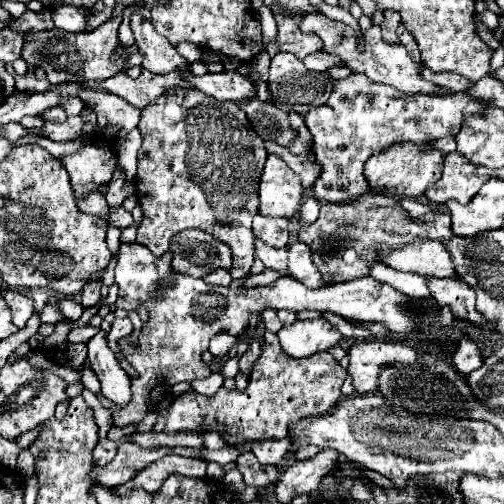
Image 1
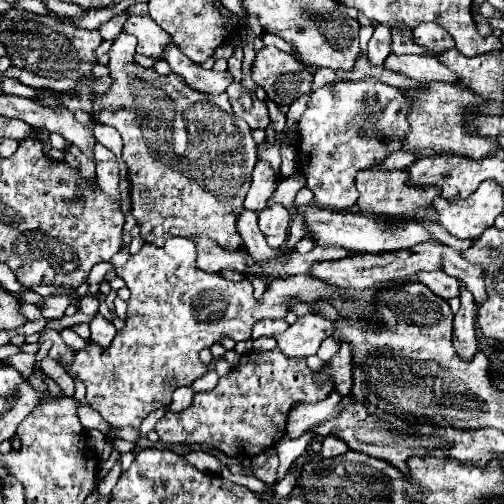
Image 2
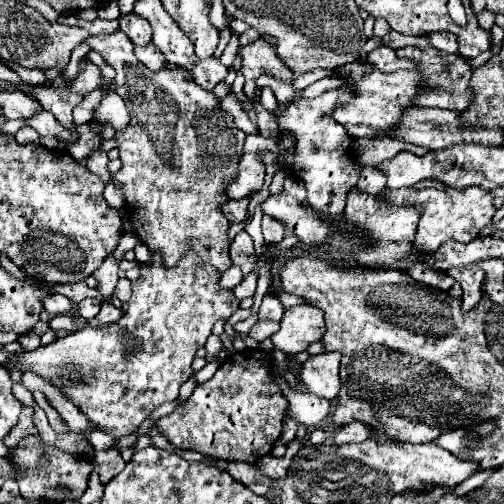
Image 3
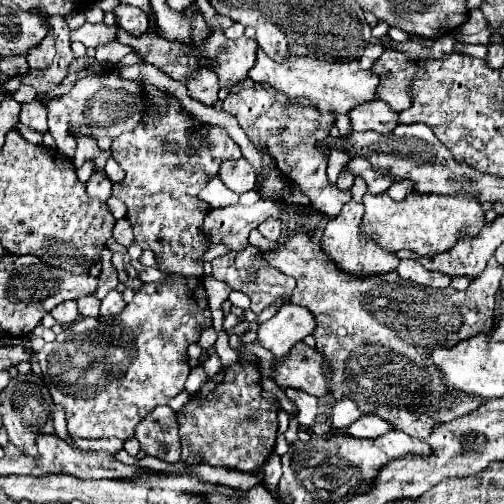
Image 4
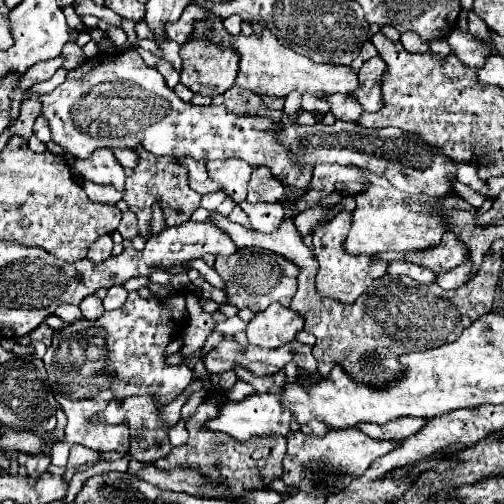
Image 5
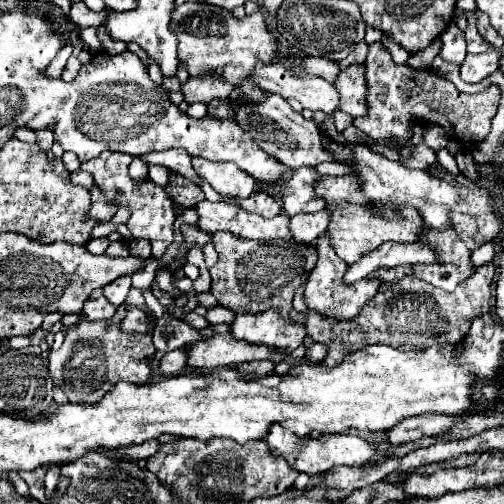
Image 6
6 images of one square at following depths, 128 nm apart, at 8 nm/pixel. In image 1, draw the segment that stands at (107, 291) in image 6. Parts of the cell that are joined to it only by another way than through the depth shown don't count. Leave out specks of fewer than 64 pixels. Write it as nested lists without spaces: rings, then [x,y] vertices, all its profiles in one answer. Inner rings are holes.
[[[106,332],[96,334],[88,342],[88,360],[102,384],[102,396],[108,398],[110,402],[114,402],[116,406],[124,408],[132,398],[130,378],[120,368],[118,360],[114,358],[114,352],[108,348]]]

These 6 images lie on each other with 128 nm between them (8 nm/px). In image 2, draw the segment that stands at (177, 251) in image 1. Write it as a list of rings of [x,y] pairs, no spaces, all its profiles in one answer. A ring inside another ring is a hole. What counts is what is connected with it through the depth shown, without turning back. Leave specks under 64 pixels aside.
[[[190,236],[190,240],[196,244],[196,252],[198,252],[196,268],[202,270],[202,272],[216,274],[216,272],[220,272],[224,268],[244,264],[244,258],[238,252],[228,252],[228,250],[220,248],[208,236]]]

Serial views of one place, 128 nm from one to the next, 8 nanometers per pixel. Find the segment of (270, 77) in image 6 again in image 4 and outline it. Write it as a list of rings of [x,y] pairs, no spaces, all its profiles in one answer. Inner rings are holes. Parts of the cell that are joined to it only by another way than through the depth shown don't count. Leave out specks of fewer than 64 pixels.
[[[376,100],[376,104],[364,104],[364,108],[354,108],[350,112],[350,122],[354,132],[374,130],[378,134],[388,134],[400,124],[398,112],[394,112],[382,100]]]

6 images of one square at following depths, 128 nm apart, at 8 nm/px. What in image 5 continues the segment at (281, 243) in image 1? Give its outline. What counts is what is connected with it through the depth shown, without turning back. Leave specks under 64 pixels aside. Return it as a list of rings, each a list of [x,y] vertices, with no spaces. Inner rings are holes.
[[[242,202],[240,206],[248,214],[252,228],[262,232],[262,234],[270,234],[270,232],[278,230],[280,222],[284,220],[282,204],[264,204],[264,202],[250,204],[250,202]]]

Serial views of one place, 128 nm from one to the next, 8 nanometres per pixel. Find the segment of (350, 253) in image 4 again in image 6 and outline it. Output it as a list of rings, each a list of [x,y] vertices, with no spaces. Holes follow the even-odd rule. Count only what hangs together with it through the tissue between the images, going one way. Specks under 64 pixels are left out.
[[[322,232],[316,238],[314,246],[318,250],[318,262],[316,262],[316,268],[310,274],[308,284],[306,284],[306,306],[310,310],[320,312],[322,316],[330,316],[330,318],[336,318],[336,320],[350,320],[376,294],[380,280],[378,278],[364,278],[356,284],[346,284],[344,274],[348,270],[348,264],[336,256],[336,252],[330,244],[328,232]]]

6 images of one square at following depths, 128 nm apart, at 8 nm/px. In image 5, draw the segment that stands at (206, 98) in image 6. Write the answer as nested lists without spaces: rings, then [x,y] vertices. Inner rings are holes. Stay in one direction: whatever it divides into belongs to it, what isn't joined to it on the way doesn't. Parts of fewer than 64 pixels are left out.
[[[206,40],[186,42],[180,48],[182,58],[182,72],[180,72],[180,84],[188,86],[194,94],[215,97],[223,94],[228,88],[234,85],[238,76],[238,62],[240,54],[232,46],[222,44],[208,44]]]

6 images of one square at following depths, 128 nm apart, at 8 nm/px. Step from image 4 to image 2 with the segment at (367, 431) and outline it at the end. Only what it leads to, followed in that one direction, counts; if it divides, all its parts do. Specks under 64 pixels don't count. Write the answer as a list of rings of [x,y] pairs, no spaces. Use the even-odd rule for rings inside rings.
[[[326,436],[324,440],[322,440],[322,448],[320,448],[320,452],[318,452],[318,456],[320,458],[334,458],[334,456],[340,456],[340,454],[346,454],[346,444],[342,442],[342,440],[336,440],[334,436]]]

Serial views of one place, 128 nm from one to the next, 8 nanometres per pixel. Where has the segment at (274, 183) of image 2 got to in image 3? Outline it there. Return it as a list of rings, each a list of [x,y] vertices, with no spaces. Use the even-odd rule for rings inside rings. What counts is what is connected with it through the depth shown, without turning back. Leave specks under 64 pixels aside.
[[[244,154],[240,160],[240,172],[228,188],[228,196],[234,200],[242,200],[260,192],[264,176],[266,176],[264,164],[256,158],[256,154]]]

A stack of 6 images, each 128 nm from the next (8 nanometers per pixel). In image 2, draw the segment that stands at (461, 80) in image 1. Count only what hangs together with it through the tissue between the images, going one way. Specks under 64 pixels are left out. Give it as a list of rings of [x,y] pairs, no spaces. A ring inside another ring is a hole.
[[[390,54],[384,60],[384,68],[394,70],[394,72],[402,72],[408,78],[418,80],[418,82],[448,82],[448,84],[458,82],[458,76],[452,70],[448,70],[436,58],[430,58],[430,56],[426,58],[426,56]]]

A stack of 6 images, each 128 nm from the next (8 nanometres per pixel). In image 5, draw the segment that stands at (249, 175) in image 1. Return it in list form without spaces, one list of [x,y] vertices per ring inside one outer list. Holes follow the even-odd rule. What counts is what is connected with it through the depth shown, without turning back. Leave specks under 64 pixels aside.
[[[67,6],[66,8],[63,8],[62,11],[64,12],[64,15],[66,16],[68,28],[70,30],[78,30],[78,32],[88,32],[88,28],[80,22],[80,18],[78,18],[78,14],[76,14],[73,6]],[[138,148],[136,154],[138,154],[138,164],[134,168],[134,174],[126,178],[122,200],[128,204],[128,208],[138,218],[138,234],[144,240],[148,240],[154,204],[160,204],[166,226],[176,226],[176,224],[190,220],[192,212],[200,206],[200,196],[188,186],[188,170],[176,158],[152,156],[150,152],[144,152],[144,148]]]

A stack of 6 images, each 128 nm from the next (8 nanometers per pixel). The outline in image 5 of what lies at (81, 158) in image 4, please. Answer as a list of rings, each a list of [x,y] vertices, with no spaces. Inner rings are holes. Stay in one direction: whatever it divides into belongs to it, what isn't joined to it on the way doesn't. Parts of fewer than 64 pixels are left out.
[[[98,148],[90,158],[74,160],[74,168],[82,172],[86,180],[94,180],[96,184],[112,184],[116,190],[124,190],[124,168],[108,148]]]

